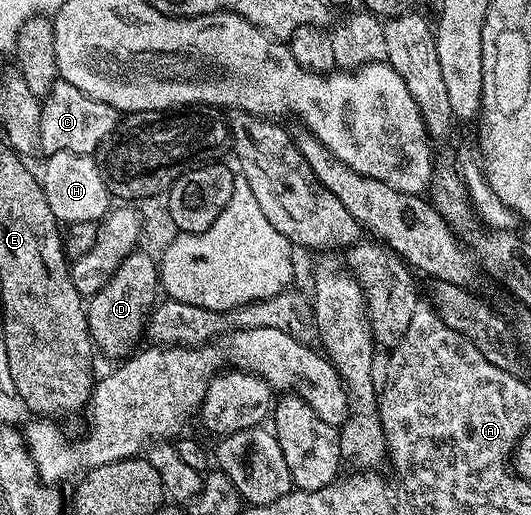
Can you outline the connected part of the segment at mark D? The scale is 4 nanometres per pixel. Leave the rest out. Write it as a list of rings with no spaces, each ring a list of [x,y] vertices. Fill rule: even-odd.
[[[142,249],[133,250],[119,265],[118,271],[111,276],[110,282],[87,302],[85,313],[93,346],[108,357],[127,358],[137,348],[136,343],[140,337],[143,338],[147,318],[151,316],[158,301],[157,293],[159,296],[157,260],[142,252]]]

